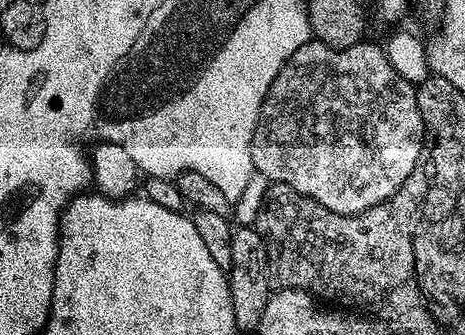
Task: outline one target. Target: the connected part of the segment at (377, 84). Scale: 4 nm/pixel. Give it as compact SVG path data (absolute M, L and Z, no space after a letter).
M318 41L301 45L301 49L297 49L297 53L293 53L293 57L289 57L289 61L281 69L281 73L277 73L263 102L251 142L251 156L256 172L263 174L271 183L289 185L293 189L297 189L297 193L325 205L325 209L342 215L356 215L373 205L385 203L388 199L393 198L397 189L401 189L403 182L415 172L425 154L425 132L421 121L421 109L417 109L415 87L406 83L395 72L386 50L380 44L378 47L375 43L367 42L360 41L349 49L333 49Z

